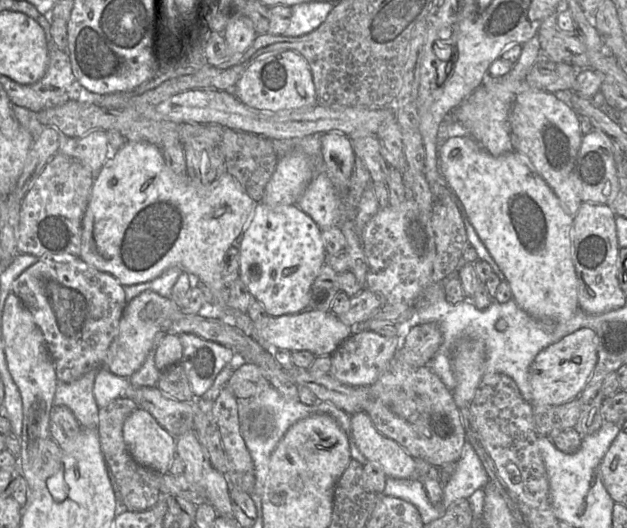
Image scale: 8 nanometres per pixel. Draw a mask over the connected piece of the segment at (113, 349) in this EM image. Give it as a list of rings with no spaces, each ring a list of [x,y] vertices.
[[[194,275],[189,276],[189,295],[180,306],[171,298],[162,297],[153,291],[144,291],[127,303],[119,322],[118,333],[108,349],[104,367],[117,376],[129,379],[140,369],[153,346],[155,335],[164,331],[173,314],[199,314],[207,310],[207,297],[199,281]]]

